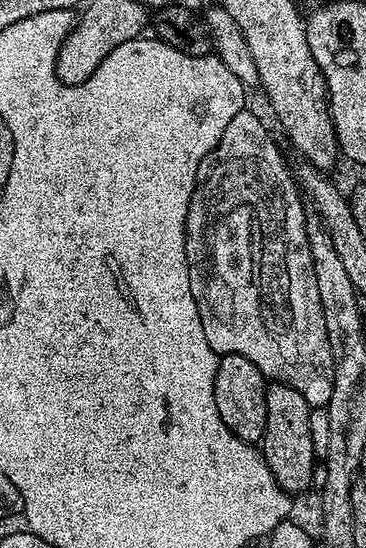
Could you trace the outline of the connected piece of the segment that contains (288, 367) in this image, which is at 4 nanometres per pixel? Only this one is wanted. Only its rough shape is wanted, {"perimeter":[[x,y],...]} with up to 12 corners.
{"perimeter":[[230,117],[184,248],[202,333],[311,408],[334,393],[306,203]]}

